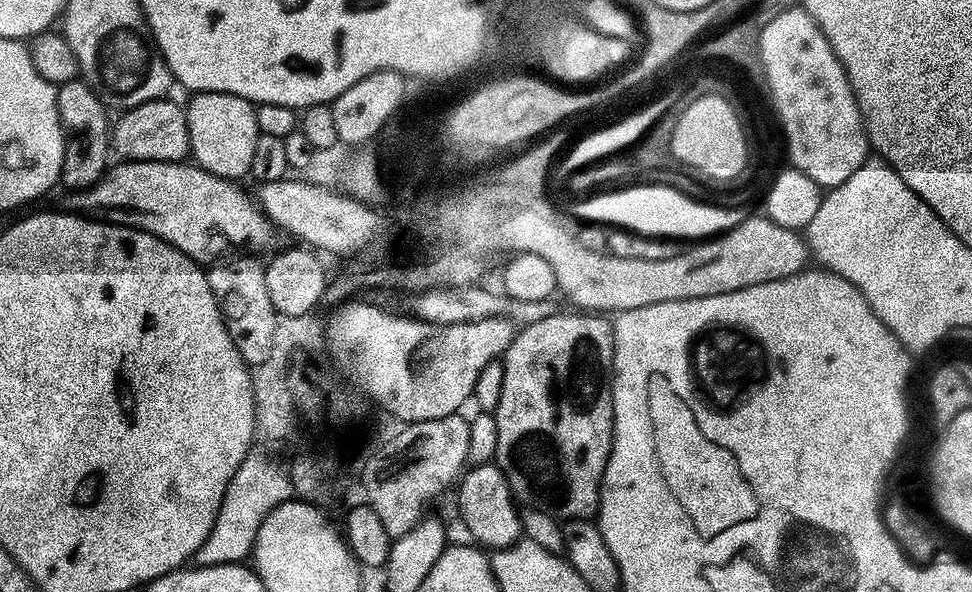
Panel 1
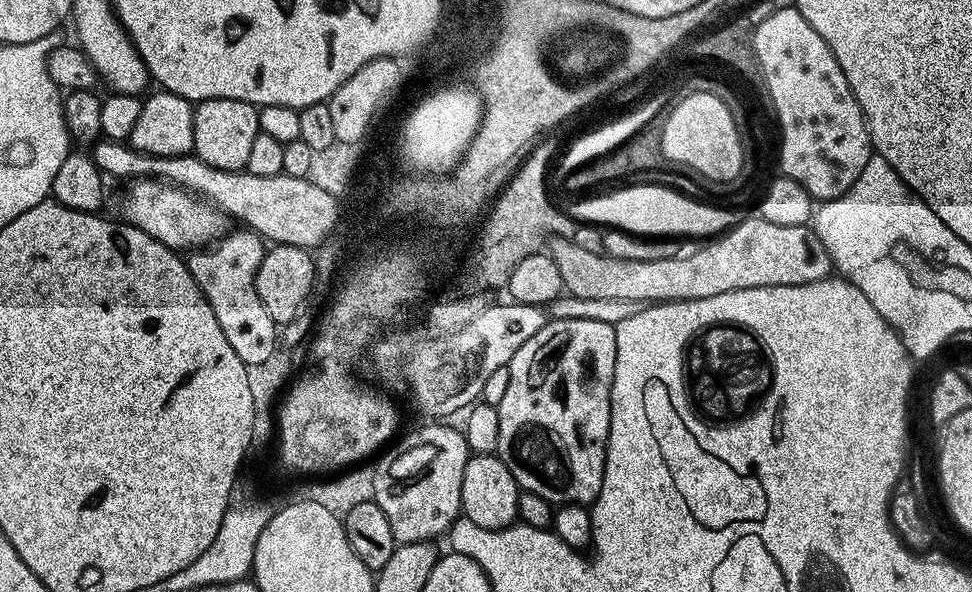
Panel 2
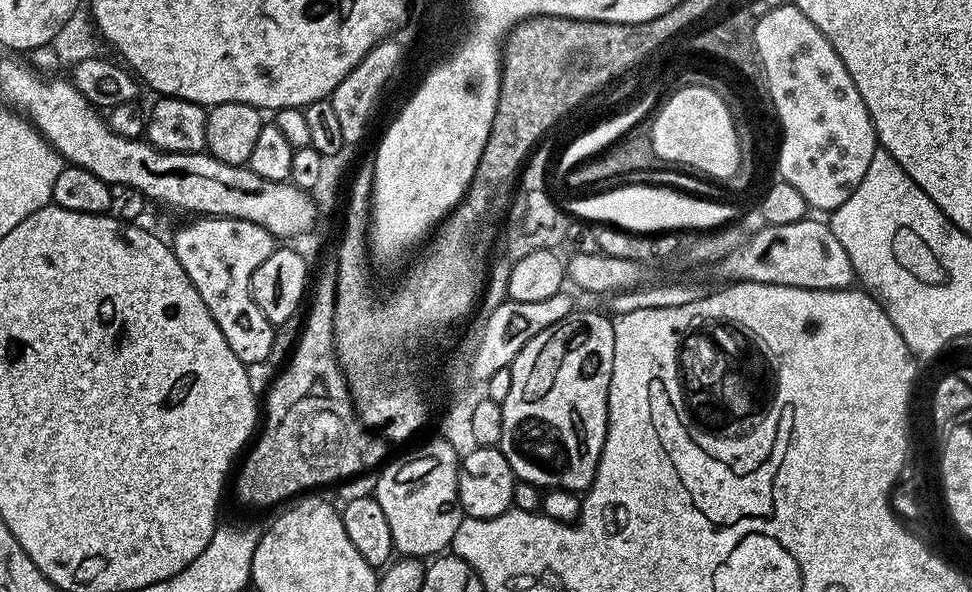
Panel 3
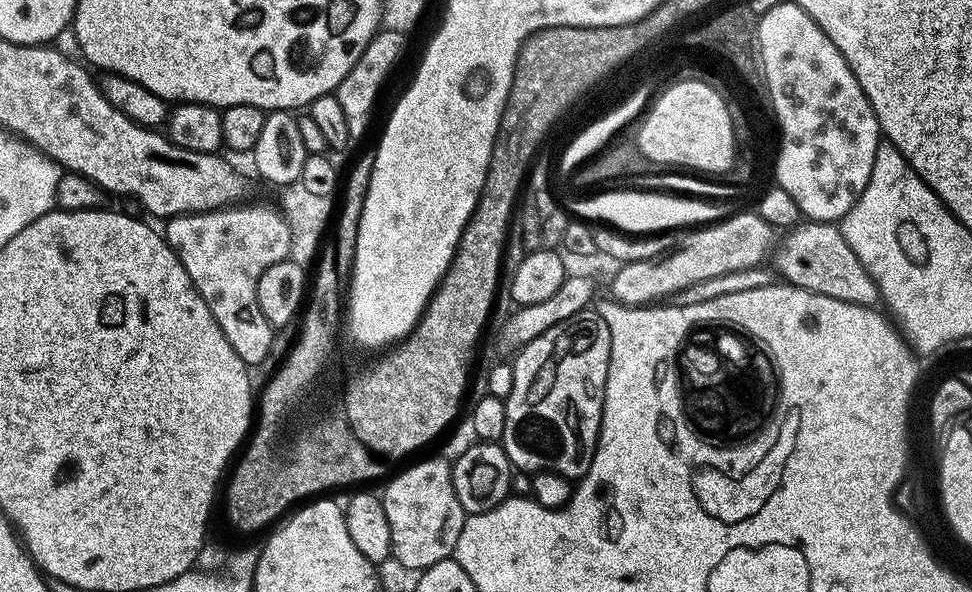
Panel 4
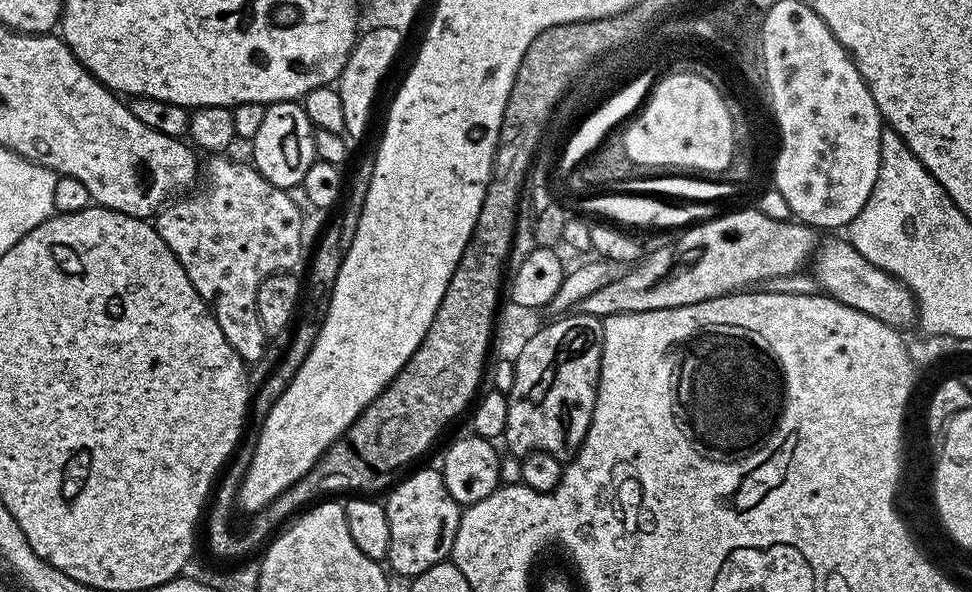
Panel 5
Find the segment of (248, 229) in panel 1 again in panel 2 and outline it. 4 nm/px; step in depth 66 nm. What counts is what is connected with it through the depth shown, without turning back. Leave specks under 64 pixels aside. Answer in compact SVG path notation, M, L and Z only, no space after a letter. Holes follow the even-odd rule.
M136 178L124 188L124 193L116 200L115 215L125 224L132 224L138 230L158 238L167 248L173 250L199 250L215 244L221 236L229 231L229 217L221 212L215 204L204 197L179 188L166 180L155 178Z

